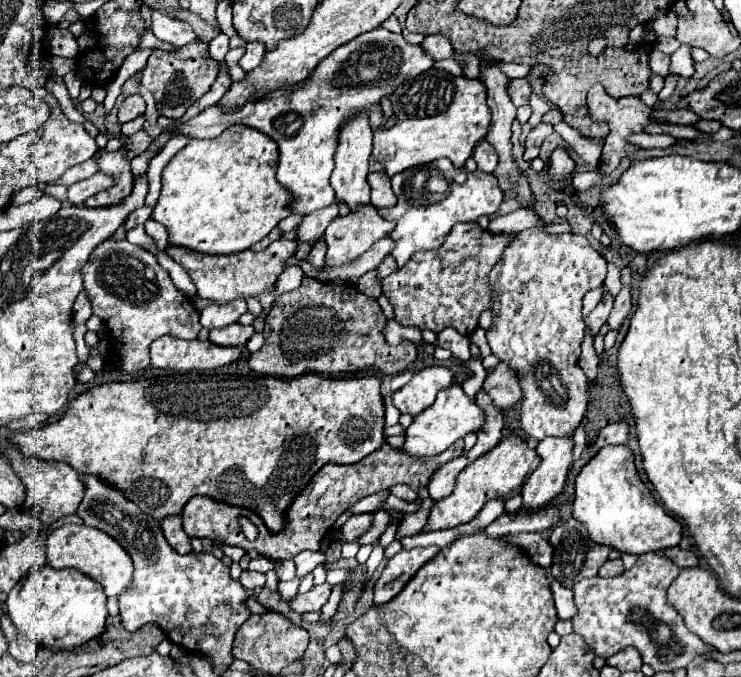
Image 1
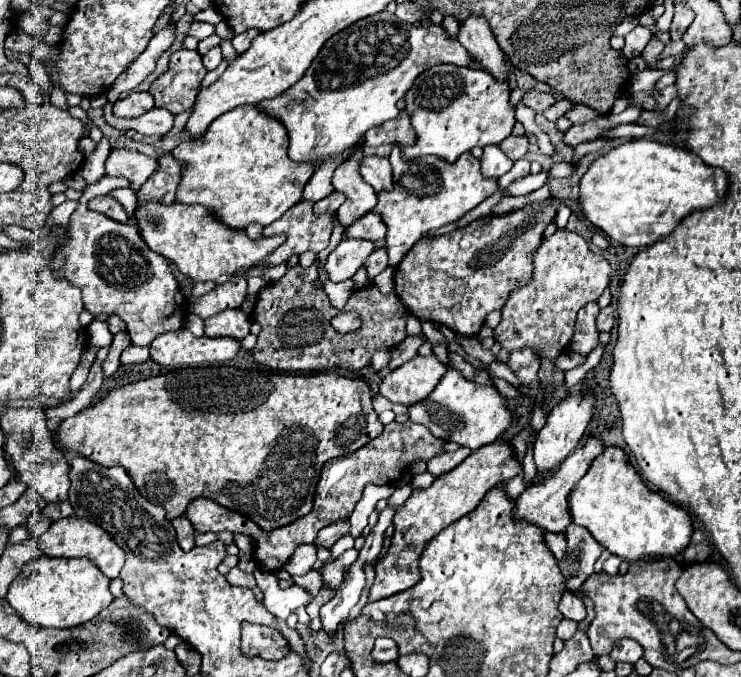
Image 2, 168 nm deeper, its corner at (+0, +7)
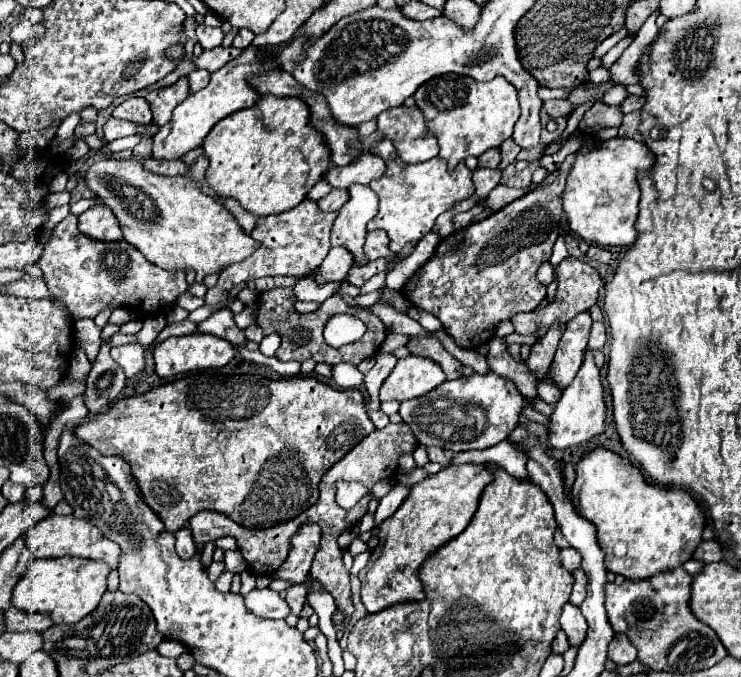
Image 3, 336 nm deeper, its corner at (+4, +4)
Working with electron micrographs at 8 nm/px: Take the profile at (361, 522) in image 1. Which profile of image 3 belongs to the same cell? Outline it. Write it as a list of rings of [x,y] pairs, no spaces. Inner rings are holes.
[[[303,525],[303,529],[299,529],[297,535],[291,539],[289,557],[277,569],[275,577],[303,583],[303,579],[309,575],[319,543],[321,543],[321,529],[317,525]]]

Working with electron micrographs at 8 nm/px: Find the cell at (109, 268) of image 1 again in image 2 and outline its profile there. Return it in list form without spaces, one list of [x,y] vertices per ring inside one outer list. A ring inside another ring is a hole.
[[[104,176],[98,183],[85,186],[77,210],[71,214],[67,240],[57,250],[57,276],[73,282],[81,294],[85,310],[97,314],[117,314],[127,324],[127,334],[133,346],[147,346],[159,334],[179,330],[189,312],[189,300],[181,294],[171,272],[171,262],[161,258],[149,246],[133,224],[119,224],[103,214],[87,210],[91,198],[109,193],[115,188],[129,187],[124,177]]]

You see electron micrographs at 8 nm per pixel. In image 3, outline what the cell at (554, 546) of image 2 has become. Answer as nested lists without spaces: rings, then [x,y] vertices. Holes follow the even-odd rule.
[[[561,549],[561,565],[567,569],[567,571],[575,571],[581,567],[581,555],[575,551],[575,549]]]

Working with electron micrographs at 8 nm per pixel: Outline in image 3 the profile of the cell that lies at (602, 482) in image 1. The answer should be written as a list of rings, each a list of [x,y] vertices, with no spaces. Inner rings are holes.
[[[595,449],[579,459],[577,481],[571,489],[571,497],[579,515],[595,525],[597,541],[605,553],[607,569],[623,577],[645,579],[655,575],[657,571],[679,567],[691,557],[693,549],[701,543],[705,517],[699,505],[691,499],[691,495],[683,489],[663,489],[663,487],[645,483],[641,471],[629,459],[623,459],[621,455],[613,451]]]

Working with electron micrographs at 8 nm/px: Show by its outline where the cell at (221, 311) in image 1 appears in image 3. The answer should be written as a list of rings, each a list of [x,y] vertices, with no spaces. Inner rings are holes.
[[[303,199],[297,207],[285,211],[285,213],[257,219],[257,225],[251,235],[253,235],[253,239],[261,241],[261,249],[257,249],[257,253],[253,253],[253,257],[249,257],[247,261],[229,265],[229,269],[225,269],[225,273],[219,273],[219,281],[213,289],[207,291],[205,303],[209,307],[225,305],[233,313],[239,313],[239,311],[243,311],[243,303],[229,293],[235,285],[265,276],[301,277],[301,275],[309,273],[311,269],[319,267],[331,249],[329,233],[331,233],[331,225],[333,225],[335,217],[337,217],[337,213],[323,213],[315,201]]]

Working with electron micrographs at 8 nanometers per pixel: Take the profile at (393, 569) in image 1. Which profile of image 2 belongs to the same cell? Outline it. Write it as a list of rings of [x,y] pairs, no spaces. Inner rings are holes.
[[[493,442],[487,446],[481,446],[479,450],[471,452],[457,468],[445,472],[443,476],[435,478],[435,482],[429,488],[413,490],[413,494],[405,500],[401,508],[397,508],[393,518],[393,538],[391,548],[385,558],[375,562],[375,582],[371,586],[369,602],[389,598],[393,594],[399,594],[403,590],[409,590],[421,580],[419,574],[419,556],[425,548],[425,544],[435,538],[443,528],[453,524],[455,520],[463,518],[471,510],[477,508],[477,504],[483,500],[483,496],[503,480],[513,478],[521,472],[519,460],[513,456],[513,450],[507,442]]]

